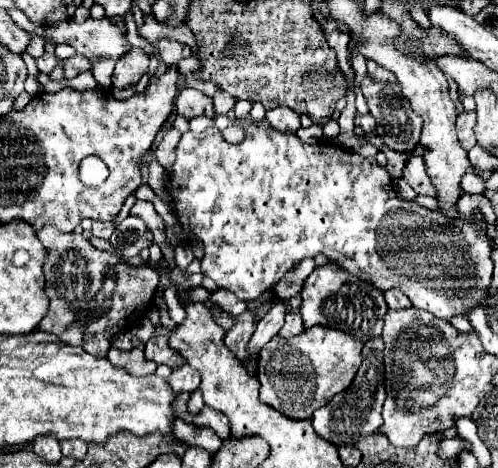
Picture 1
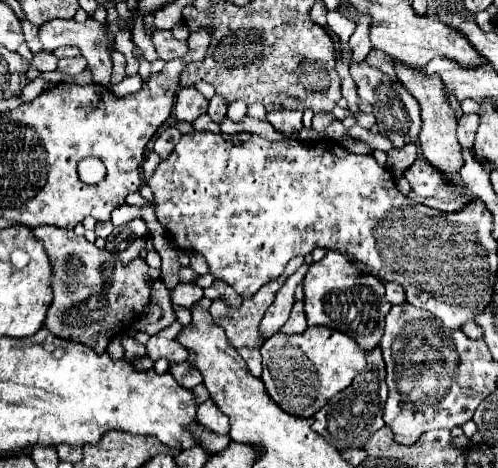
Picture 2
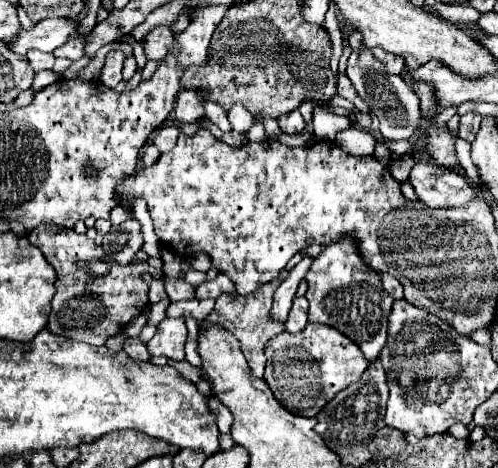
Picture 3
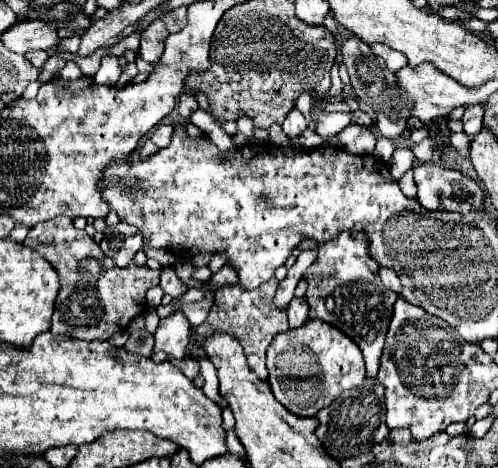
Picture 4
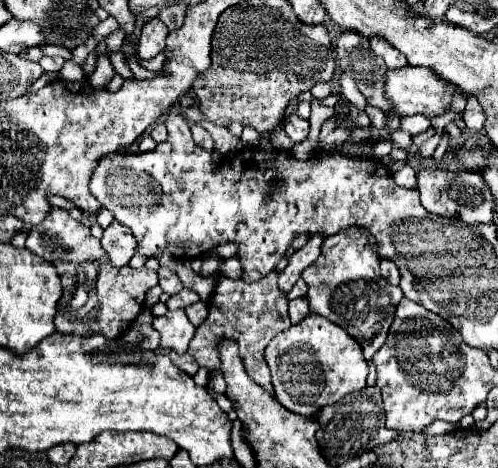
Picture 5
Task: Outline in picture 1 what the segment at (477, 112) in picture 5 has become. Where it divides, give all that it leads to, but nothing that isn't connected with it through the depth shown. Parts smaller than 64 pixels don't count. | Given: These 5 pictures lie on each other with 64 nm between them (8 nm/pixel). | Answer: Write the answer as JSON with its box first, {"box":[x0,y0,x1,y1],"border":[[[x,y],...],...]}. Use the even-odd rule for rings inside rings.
{"box":[456,112,476,150],"border":[[[460,112],[456,118],[456,132],[464,150],[470,150],[476,144],[474,124],[476,124],[476,112]]]}

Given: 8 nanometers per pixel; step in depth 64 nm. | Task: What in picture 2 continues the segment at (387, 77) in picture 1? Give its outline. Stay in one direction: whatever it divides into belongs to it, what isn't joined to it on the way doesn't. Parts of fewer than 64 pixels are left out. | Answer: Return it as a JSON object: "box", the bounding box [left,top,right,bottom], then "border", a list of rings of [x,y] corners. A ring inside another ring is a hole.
{"box":[366,50,396,80],"border":[[[372,50],[368,56],[366,56],[366,62],[368,66],[384,72],[388,78],[396,80],[396,72],[394,72],[394,66],[392,66],[392,60],[388,60],[388,54],[380,52],[380,50]]]}

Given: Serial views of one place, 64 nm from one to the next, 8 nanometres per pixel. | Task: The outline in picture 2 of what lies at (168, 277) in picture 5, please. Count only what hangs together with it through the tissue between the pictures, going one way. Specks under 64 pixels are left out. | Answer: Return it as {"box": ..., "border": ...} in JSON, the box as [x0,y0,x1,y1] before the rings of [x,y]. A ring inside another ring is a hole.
{"box":[172,284,204,308],"border":[[[178,284],[176,290],[172,292],[172,302],[178,304],[178,306],[182,306],[182,308],[190,308],[202,296],[204,296],[204,290],[198,284]]]}

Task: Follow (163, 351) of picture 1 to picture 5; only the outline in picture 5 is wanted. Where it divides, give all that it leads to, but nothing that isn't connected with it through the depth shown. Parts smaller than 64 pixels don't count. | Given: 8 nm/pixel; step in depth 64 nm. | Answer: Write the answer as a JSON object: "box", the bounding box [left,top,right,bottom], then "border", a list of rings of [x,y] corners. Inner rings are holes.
{"box":[152,310,196,354],"border":[[[168,310],[164,316],[154,318],[152,326],[160,334],[160,348],[168,348],[178,354],[188,350],[188,342],[196,330],[184,310]]]}

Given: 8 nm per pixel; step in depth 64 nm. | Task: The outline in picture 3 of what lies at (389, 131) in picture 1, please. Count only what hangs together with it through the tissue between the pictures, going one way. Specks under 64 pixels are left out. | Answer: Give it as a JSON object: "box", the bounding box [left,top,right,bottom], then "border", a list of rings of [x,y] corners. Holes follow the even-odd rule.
{"box":[346,48,422,140],"border":[[[364,48],[362,52],[352,52],[346,74],[352,80],[352,86],[356,88],[360,98],[370,106],[372,114],[380,120],[380,134],[386,140],[408,140],[420,128],[422,120],[418,96],[412,92],[412,88],[408,88],[404,80],[400,80],[400,76],[390,76],[384,70],[384,66],[378,60],[374,60],[368,48]]]}

